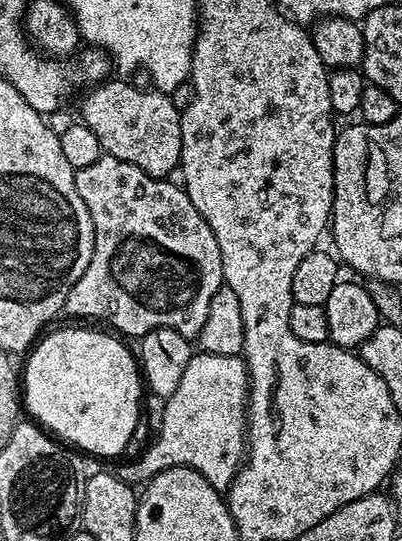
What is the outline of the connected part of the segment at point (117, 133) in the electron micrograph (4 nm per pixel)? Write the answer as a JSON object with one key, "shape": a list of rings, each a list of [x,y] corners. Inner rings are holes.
{"shape":[[[106,80],[94,86],[84,98],[80,106],[81,121],[98,138],[103,151],[112,157],[120,158],[121,161],[132,162],[139,166],[150,177],[165,179],[170,172],[179,167],[182,157],[182,135],[180,126],[182,115],[179,105],[175,105],[174,98],[167,93],[154,88],[142,90],[120,80]]]}

